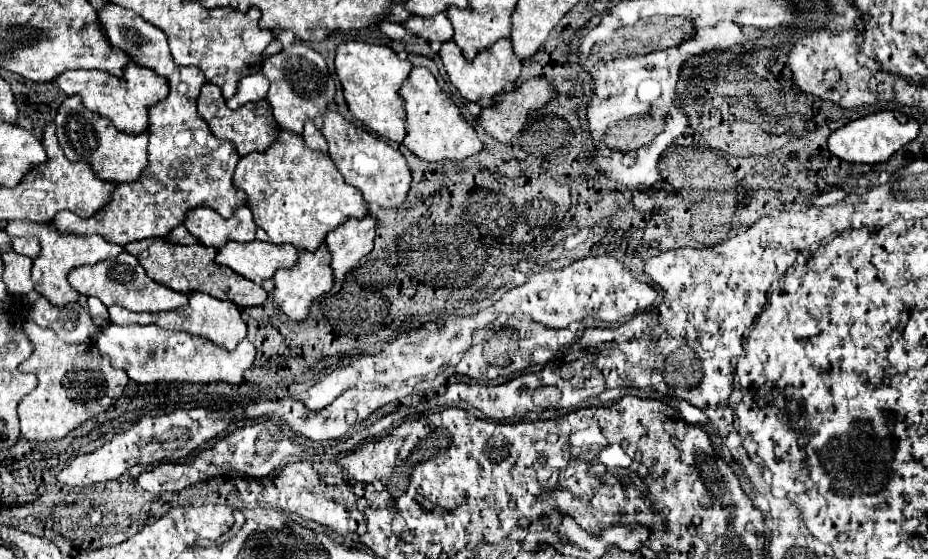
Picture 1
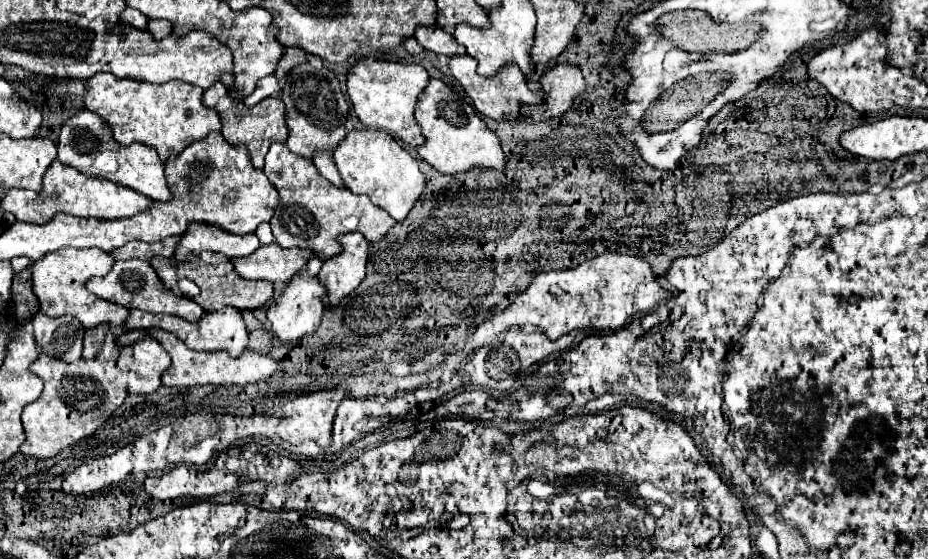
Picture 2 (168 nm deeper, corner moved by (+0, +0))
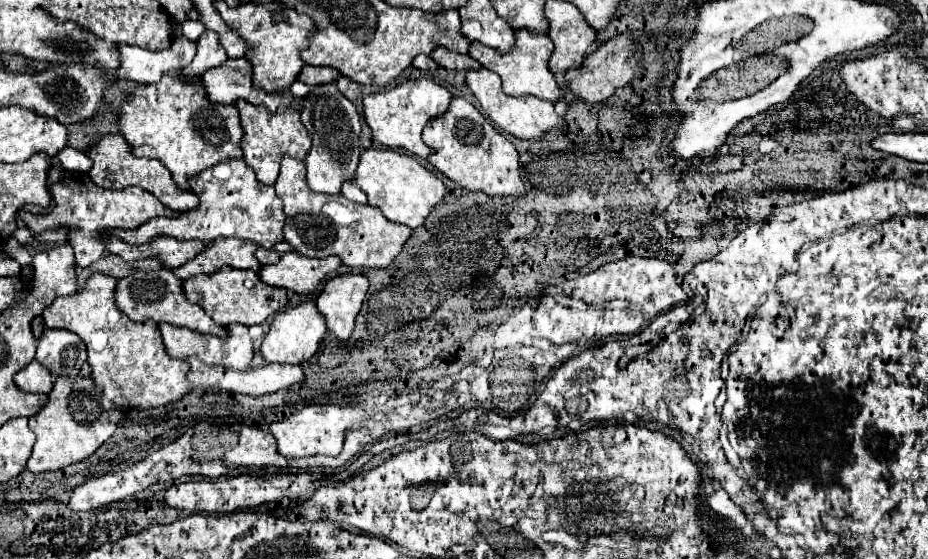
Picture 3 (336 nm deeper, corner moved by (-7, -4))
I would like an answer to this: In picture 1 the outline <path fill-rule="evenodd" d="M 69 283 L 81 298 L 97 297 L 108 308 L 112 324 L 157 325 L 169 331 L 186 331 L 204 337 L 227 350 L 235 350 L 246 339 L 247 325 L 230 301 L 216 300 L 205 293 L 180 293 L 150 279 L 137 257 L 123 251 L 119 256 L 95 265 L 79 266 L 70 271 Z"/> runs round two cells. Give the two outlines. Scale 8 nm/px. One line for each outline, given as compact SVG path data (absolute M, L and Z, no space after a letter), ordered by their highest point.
M127 251L102 263L79 266L70 271L68 280L71 287L79 292L81 298L97 297L107 308L122 305L124 309L133 312L160 313L189 303L188 294L173 291L150 279L137 257Z
M195 292L188 294L188 296L188 305L170 311L161 311L160 313L133 312L124 309L122 305L113 305L108 308L108 316L110 316L112 324L119 326L157 325L169 331L186 331L191 336L204 337L204 340L216 343L227 350L235 350L237 345L246 339L247 325L241 317L237 305L231 304L230 301L216 300L205 293Z

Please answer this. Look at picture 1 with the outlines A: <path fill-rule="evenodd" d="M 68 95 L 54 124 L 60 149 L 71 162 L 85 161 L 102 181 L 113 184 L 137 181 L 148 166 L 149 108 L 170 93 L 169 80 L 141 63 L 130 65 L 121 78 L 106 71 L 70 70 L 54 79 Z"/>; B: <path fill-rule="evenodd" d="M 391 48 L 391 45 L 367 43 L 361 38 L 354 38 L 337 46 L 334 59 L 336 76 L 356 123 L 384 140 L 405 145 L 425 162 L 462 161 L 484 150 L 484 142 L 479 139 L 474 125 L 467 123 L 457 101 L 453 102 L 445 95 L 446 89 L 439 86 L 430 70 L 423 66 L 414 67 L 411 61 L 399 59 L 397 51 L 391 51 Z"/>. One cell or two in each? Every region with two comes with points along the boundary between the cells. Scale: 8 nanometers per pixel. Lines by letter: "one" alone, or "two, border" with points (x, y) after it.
A: two, border (68, 96), (76, 95), (88, 108), (104, 116), (120, 131), (130, 135), (147, 132)
B: two, border (414, 67), (402, 82), (399, 90), (405, 109), (406, 134), (402, 144)

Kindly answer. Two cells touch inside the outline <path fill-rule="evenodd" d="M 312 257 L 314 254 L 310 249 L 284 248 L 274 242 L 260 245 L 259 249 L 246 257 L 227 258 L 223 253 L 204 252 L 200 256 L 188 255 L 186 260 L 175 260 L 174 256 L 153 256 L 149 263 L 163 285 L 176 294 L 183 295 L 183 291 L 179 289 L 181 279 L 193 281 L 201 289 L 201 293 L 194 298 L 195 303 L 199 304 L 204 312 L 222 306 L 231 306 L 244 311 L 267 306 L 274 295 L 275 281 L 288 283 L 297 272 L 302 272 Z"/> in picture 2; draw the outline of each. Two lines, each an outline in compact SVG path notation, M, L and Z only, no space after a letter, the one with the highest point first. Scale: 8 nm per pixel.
M278 243L260 245L251 255L230 258L240 277L275 283L288 283L314 257L310 249L280 247Z
M204 252L200 256L188 255L186 260L175 260L174 256L153 256L149 263L157 273L157 277L163 282L163 285L170 291L176 292L176 294L183 295L183 291L179 289L181 279L193 281L201 289L201 293L194 298L195 303L199 304L204 312L222 306L231 306L239 309L239 311L244 311L244 309L255 310L267 306L274 295L274 283L240 277L235 271L230 258L224 256L223 253Z

